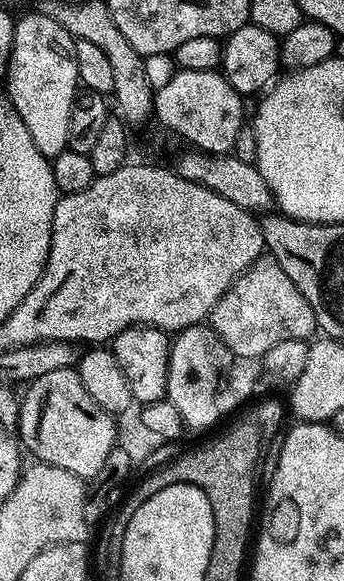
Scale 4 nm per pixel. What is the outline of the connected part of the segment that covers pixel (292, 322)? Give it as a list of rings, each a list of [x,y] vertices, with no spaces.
[[[273,258],[259,259],[258,263],[247,268],[230,288],[227,289],[214,304],[208,317],[208,324],[214,327],[216,335],[222,339],[222,344],[230,352],[242,356],[238,358],[250,358],[246,356],[255,356],[261,358],[266,355],[268,349],[276,346],[285,340],[305,340],[309,341],[315,335],[315,315],[312,305],[305,300],[304,294],[296,288],[284,270]]]

